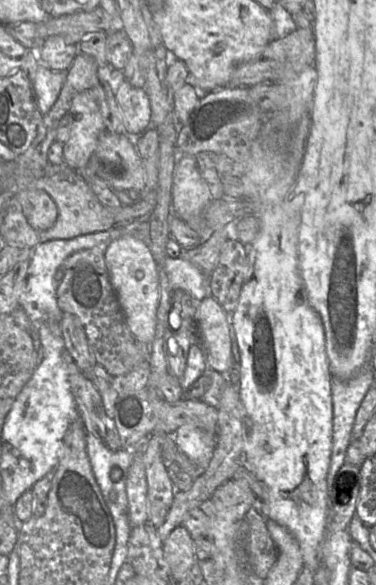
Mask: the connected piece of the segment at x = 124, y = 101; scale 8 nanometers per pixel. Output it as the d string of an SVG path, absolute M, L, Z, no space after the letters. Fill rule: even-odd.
M123 80L114 94L120 108L123 124L130 140L136 140L147 131L151 120L151 106L147 93Z

